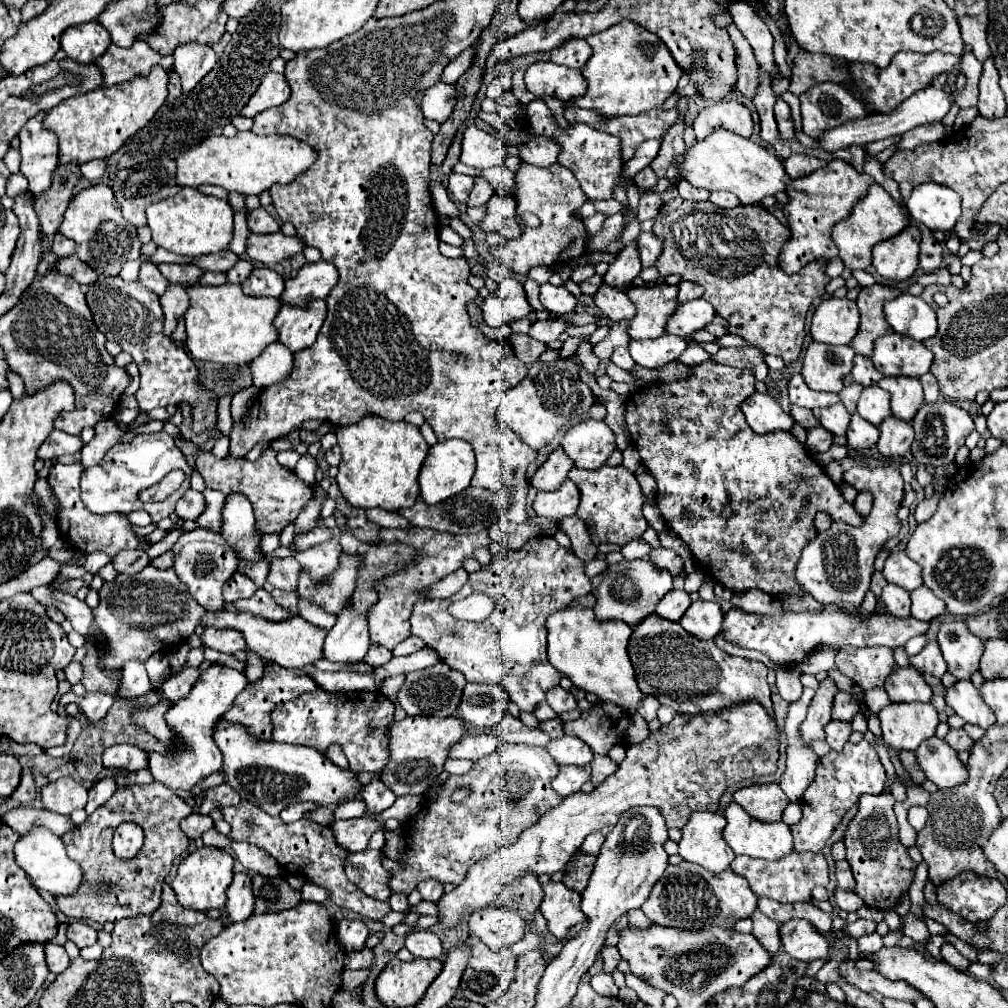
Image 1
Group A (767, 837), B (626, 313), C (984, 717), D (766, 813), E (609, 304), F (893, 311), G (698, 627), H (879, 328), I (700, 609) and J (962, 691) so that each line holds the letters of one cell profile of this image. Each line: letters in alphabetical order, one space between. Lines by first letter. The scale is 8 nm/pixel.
A
B E
C J
D
F
G I
H

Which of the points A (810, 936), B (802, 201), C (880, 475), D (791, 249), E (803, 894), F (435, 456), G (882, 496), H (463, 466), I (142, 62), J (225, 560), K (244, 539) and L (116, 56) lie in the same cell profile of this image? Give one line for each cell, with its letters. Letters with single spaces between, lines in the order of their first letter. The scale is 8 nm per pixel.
A
B D
C G
E
F H
I L
J
K

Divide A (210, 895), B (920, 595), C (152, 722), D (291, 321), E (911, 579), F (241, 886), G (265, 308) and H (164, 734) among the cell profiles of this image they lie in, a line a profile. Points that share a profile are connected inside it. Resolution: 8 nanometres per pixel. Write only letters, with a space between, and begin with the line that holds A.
A
B
C H
D
E
F
G

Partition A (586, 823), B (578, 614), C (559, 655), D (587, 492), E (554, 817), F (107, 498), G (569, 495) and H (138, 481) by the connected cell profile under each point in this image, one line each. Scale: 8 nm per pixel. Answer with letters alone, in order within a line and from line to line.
A E
B C
D
F H
G

